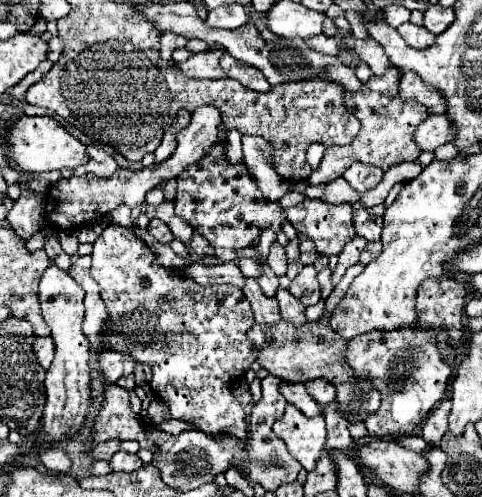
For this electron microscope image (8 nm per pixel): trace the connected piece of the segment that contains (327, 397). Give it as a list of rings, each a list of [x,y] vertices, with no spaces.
[[[312,380],[312,382],[306,382],[304,386],[306,386],[308,394],[310,394],[322,408],[326,408],[326,406],[334,400],[334,396],[336,396],[336,388],[334,388],[330,382],[326,382],[326,380]]]

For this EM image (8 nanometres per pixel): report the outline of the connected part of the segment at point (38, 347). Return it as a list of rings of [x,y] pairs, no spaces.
[[[50,336],[48,338],[36,338],[32,348],[34,348],[36,356],[38,356],[40,366],[46,370],[54,360],[54,342],[52,342],[52,338]]]

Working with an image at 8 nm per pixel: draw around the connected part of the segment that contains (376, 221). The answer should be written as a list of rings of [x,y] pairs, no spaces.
[[[358,208],[358,210],[352,210],[352,222],[354,222],[354,228],[358,230],[358,236],[372,242],[380,240],[380,228],[382,228],[380,216],[372,216],[366,208]]]

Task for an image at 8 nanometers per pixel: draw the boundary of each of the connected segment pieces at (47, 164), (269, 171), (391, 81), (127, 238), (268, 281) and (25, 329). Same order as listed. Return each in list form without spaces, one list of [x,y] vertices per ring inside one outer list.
[[[20,116],[18,122],[14,122],[8,130],[8,140],[6,144],[10,146],[10,154],[6,156],[6,162],[10,168],[14,168],[20,174],[40,174],[40,172],[50,172],[50,170],[60,170],[60,168],[76,168],[88,162],[86,156],[86,146],[78,142],[74,136],[70,136],[54,118],[48,116]]]
[[[244,136],[244,156],[246,156],[246,166],[256,182],[256,186],[262,190],[262,196],[266,202],[276,202],[288,192],[288,182],[276,174],[276,170],[270,164],[270,154],[272,146],[262,142],[262,138],[256,136]]]
[[[390,66],[382,76],[370,76],[370,80],[356,92],[350,92],[346,90],[344,96],[348,96],[346,100],[346,108],[360,120],[362,128],[358,132],[358,136],[354,138],[354,142],[350,146],[328,146],[326,152],[324,152],[324,158],[318,166],[318,170],[312,172],[312,176],[308,178],[308,182],[312,186],[316,184],[328,184],[340,177],[342,172],[345,172],[346,168],[352,166],[352,162],[362,162],[362,164],[372,164],[372,166],[378,166],[382,168],[384,172],[394,166],[394,164],[402,164],[402,162],[412,162],[420,156],[420,150],[414,142],[414,130],[418,128],[420,122],[424,122],[428,118],[428,112],[426,112],[426,106],[422,106],[420,102],[406,102],[402,98],[398,98],[398,78],[402,78],[402,72],[396,70],[396,66]]]
[[[110,224],[94,242],[92,278],[98,282],[100,296],[110,312],[106,324],[110,350],[122,348],[138,362],[152,366],[154,376],[150,386],[154,394],[168,404],[170,418],[190,422],[192,428],[206,434],[232,434],[244,438],[248,434],[244,408],[230,390],[230,384],[244,376],[256,362],[256,348],[246,338],[246,332],[254,326],[254,316],[242,290],[232,284],[204,288],[184,274],[172,274],[170,268],[156,262],[154,252],[140,238],[118,224]]]
[[[256,260],[256,262],[262,266],[262,274],[258,278],[258,284],[260,284],[262,292],[272,298],[276,294],[276,288],[278,288],[278,278],[276,278],[276,274],[272,274],[272,270],[270,270],[266,260]]]
[[[8,318],[4,322],[4,328],[10,332],[10,334],[16,334],[16,336],[24,336],[24,338],[30,338],[32,336],[32,326],[26,324],[24,320],[18,320],[18,318]]]

